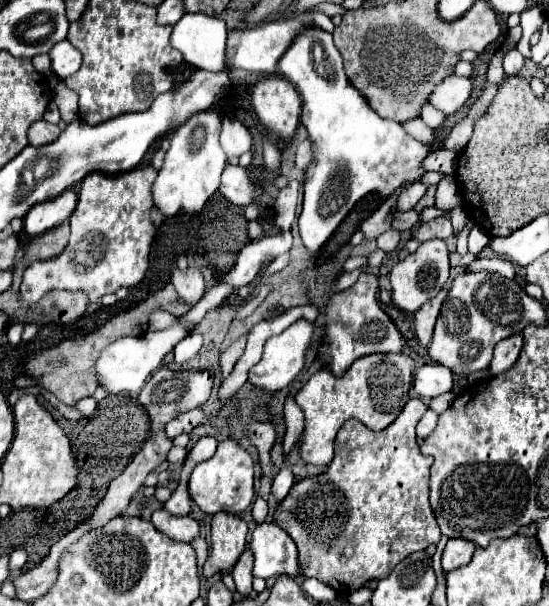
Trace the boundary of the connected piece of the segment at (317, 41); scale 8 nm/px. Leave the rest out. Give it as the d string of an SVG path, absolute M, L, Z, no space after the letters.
M318 28L302 32L294 40L294 44L286 50L286 54L280 58L276 74L290 80L302 98L302 124L306 126L308 138L312 142L312 162L304 172L304 204L302 204L302 214L298 218L298 226L302 242L308 248L308 252L318 254L318 250L334 234L334 230L344 220L344 216L364 196L376 194L384 202L400 186L422 180L422 176L426 174L422 162L432 150L430 144L412 138L402 128L400 122L380 118L370 108L370 104L366 104L364 96L346 78L346 72L342 68L342 56L332 42L332 34L328 32L322 32Z

